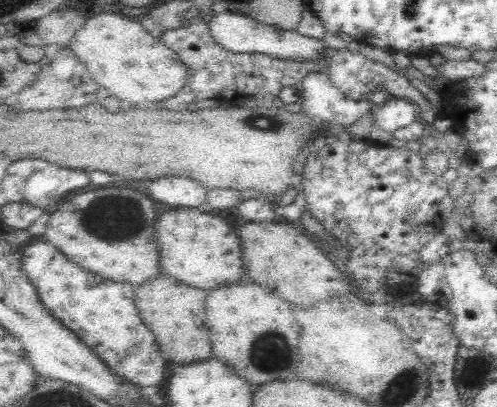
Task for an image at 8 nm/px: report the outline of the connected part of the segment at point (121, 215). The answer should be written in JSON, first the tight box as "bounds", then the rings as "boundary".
{"bounds":[40,189,158,285],"boundary":[[[98,189],[98,191],[80,192],[80,195],[76,194],[76,197],[62,203],[49,215],[44,234],[40,239],[52,243],[70,261],[96,275],[102,275],[112,281],[138,285],[142,283],[142,279],[158,273],[158,253],[152,241],[152,227],[154,227],[154,207],[144,195],[134,193],[130,189]]]}

